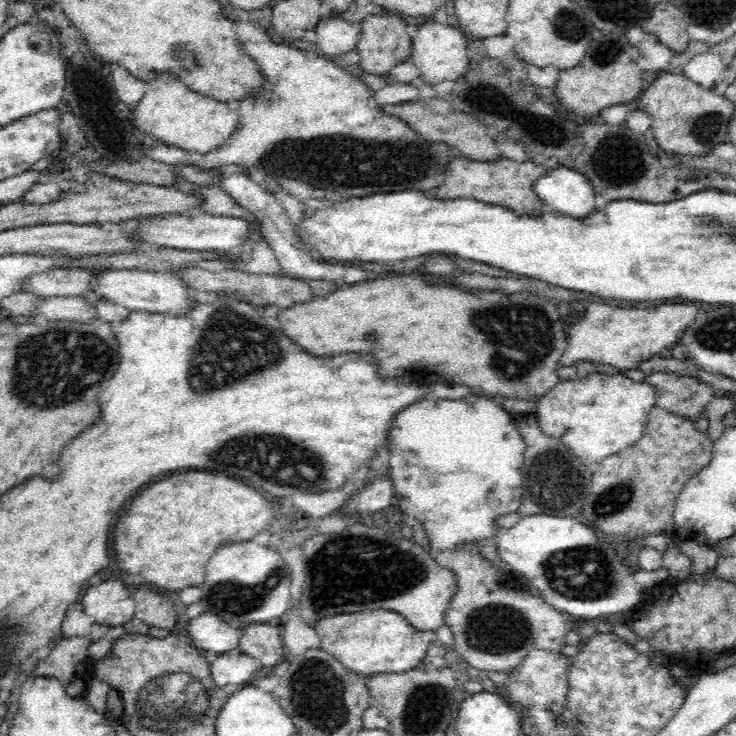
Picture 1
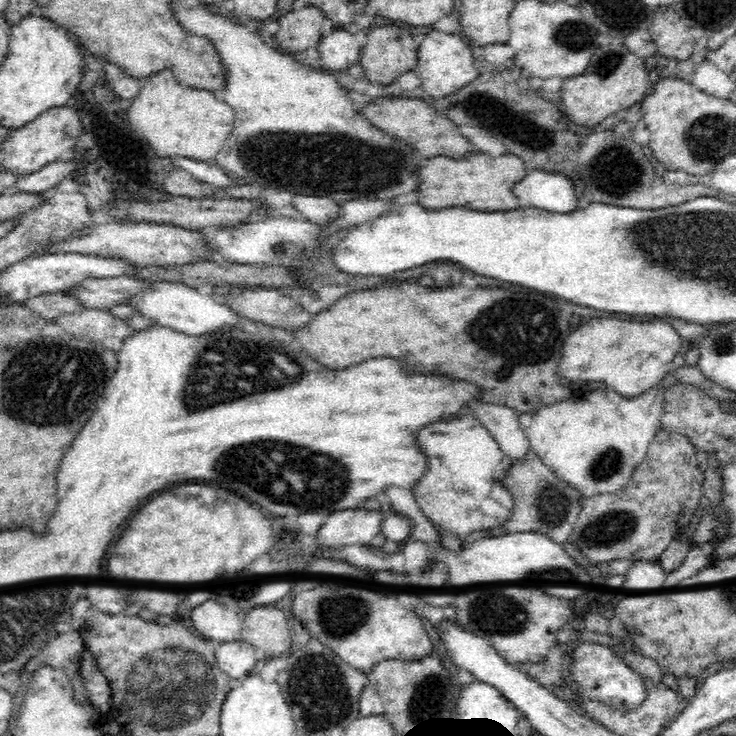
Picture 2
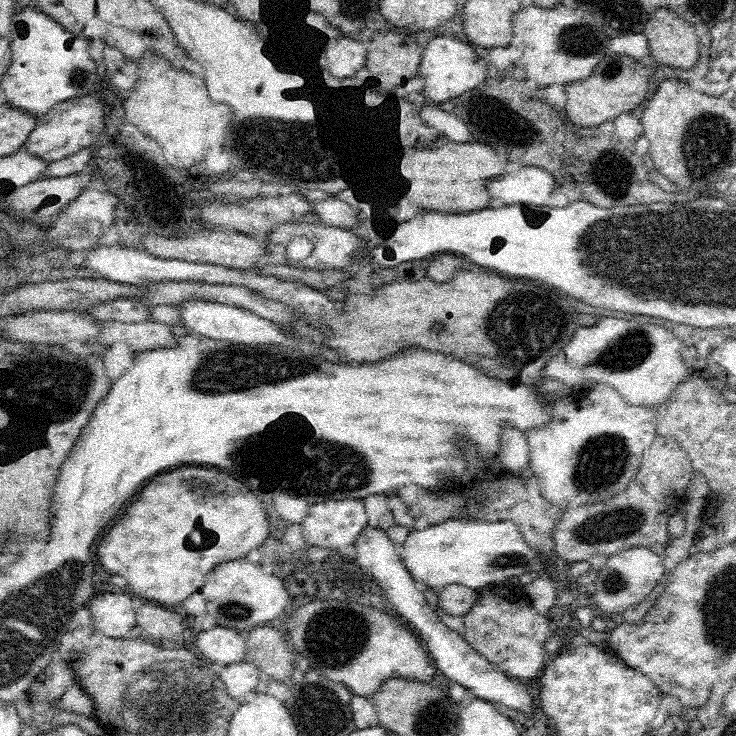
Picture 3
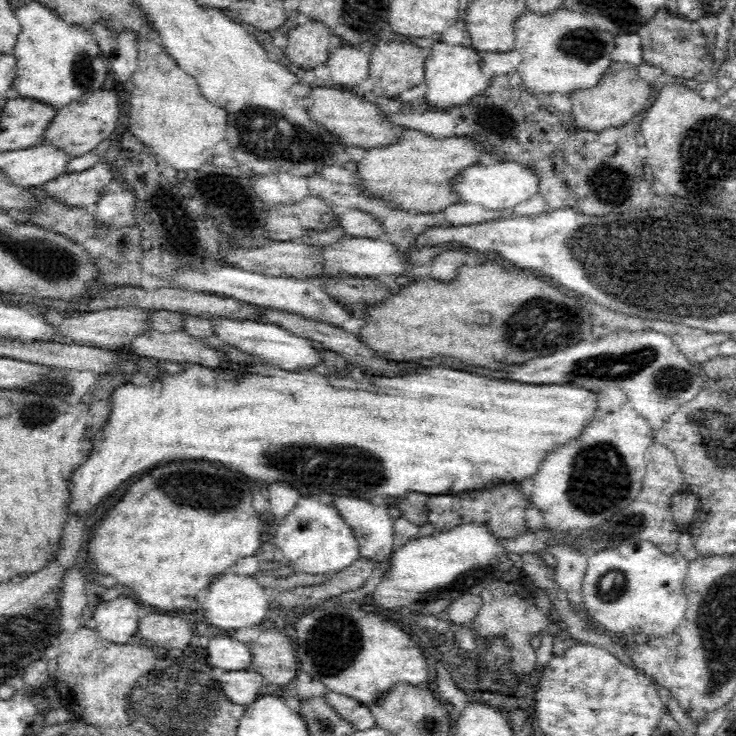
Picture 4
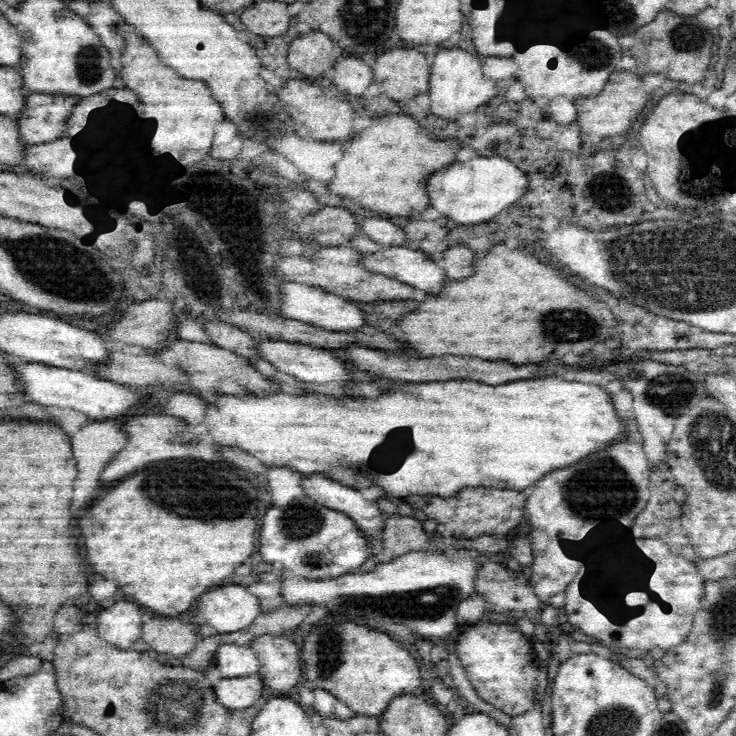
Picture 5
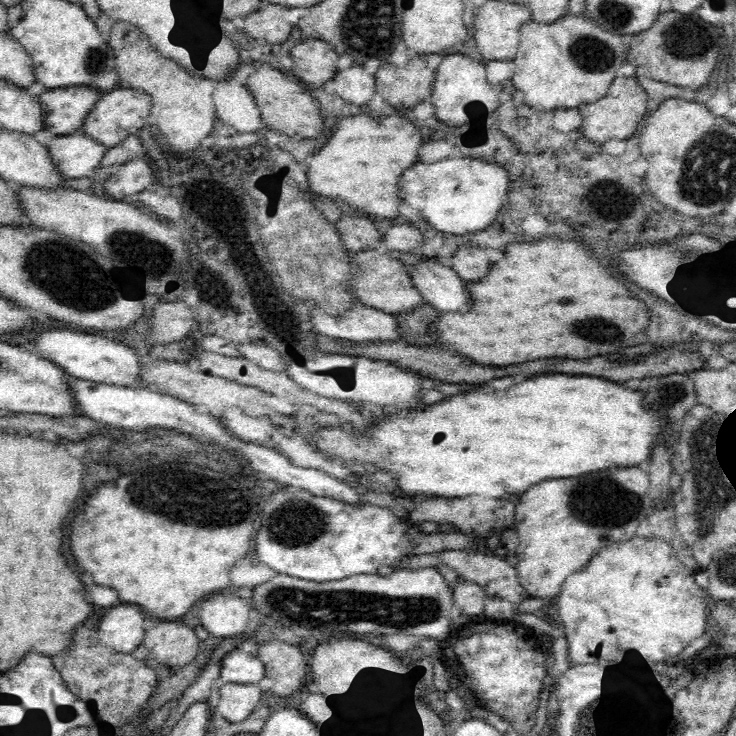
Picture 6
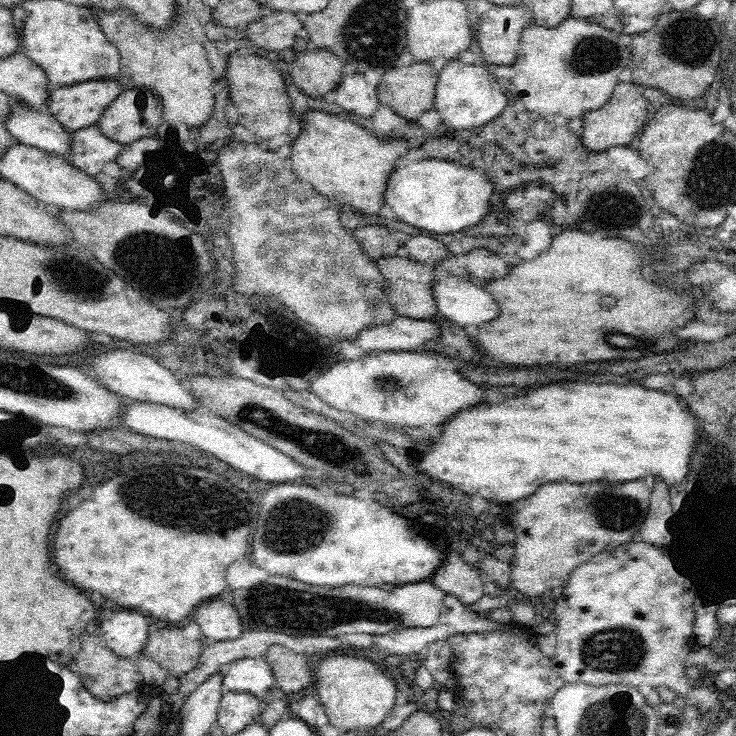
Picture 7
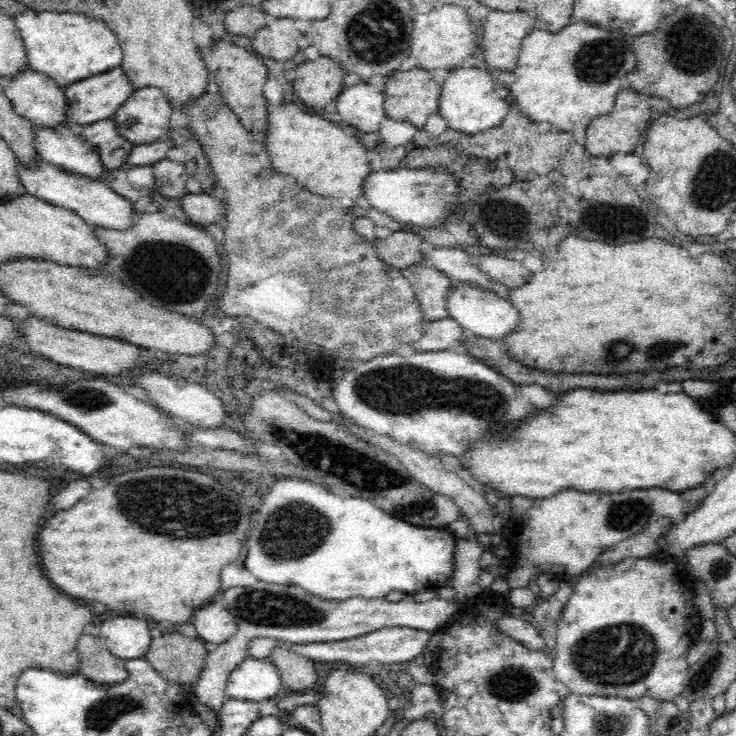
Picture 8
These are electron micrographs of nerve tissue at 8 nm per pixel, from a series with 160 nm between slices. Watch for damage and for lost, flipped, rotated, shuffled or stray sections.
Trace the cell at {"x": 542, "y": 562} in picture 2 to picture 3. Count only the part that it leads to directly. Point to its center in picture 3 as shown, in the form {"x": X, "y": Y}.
{"x": 475, "y": 554}

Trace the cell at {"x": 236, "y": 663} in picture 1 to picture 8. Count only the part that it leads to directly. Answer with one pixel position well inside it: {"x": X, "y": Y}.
{"x": 238, "y": 716}

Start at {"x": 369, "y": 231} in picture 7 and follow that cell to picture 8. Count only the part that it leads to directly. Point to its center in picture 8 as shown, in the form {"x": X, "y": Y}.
{"x": 403, "y": 250}

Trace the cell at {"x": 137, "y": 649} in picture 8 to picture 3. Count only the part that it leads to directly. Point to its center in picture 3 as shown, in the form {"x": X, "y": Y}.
{"x": 113, "y": 615}

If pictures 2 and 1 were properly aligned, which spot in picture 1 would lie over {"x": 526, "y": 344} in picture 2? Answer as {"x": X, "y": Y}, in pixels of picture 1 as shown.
{"x": 526, "y": 337}

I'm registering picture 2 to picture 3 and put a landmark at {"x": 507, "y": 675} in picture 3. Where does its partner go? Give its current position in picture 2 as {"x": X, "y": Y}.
{"x": 507, "y": 662}

